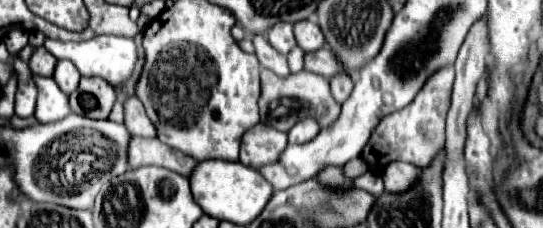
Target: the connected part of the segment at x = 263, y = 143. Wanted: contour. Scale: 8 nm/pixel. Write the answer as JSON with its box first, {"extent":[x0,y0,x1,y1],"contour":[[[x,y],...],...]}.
{"extent":[239,122,287,170],"contour":[[[259,122],[257,126],[253,126],[243,134],[239,162],[259,170],[267,164],[275,164],[285,148],[287,148],[287,134]]]}

